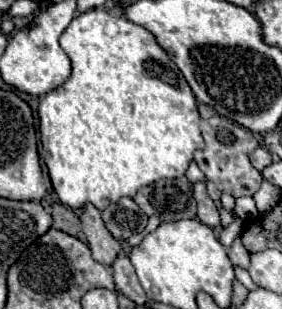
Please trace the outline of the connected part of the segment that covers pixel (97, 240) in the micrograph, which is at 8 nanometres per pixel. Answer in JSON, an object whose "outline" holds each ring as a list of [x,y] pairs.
{"outline":[[[87,205],[81,213],[81,223],[83,223],[83,233],[87,237],[93,259],[99,263],[111,265],[121,251],[121,243],[113,239],[113,235],[103,225],[101,211],[95,209],[93,205]]]}

